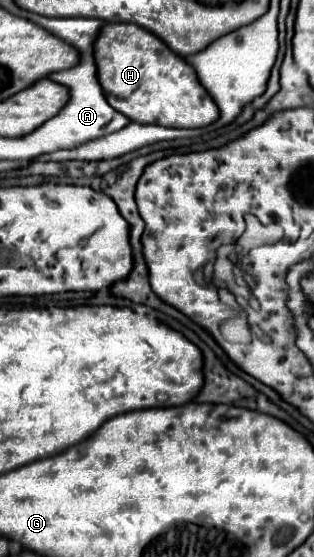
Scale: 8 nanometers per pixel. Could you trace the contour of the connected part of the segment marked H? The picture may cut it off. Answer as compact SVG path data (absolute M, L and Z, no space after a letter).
M105 25L95 41L95 61L109 105L135 123L197 129L219 119L219 107L197 79L195 69L157 35L139 25Z

